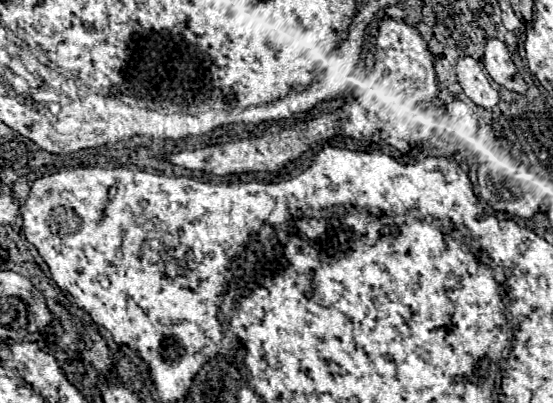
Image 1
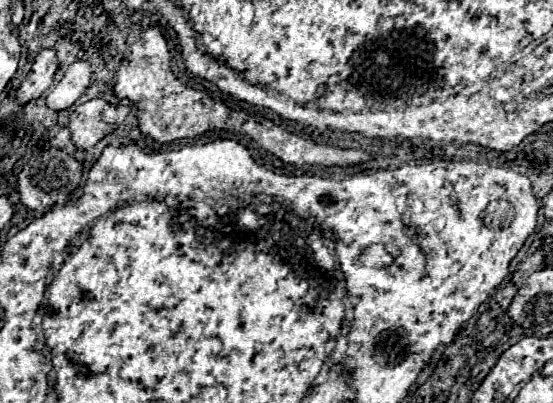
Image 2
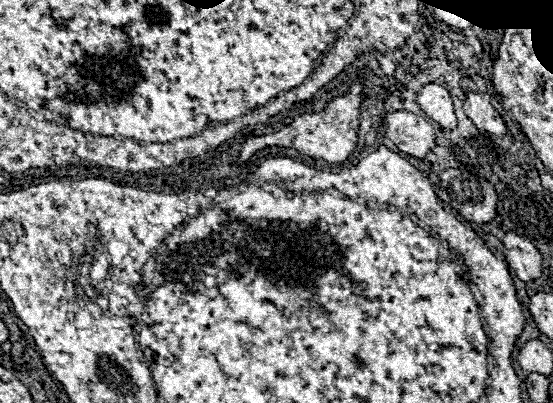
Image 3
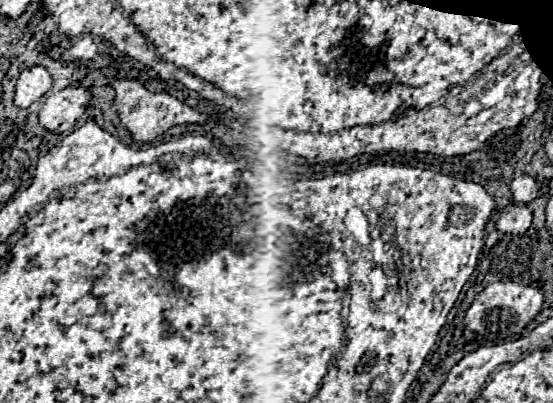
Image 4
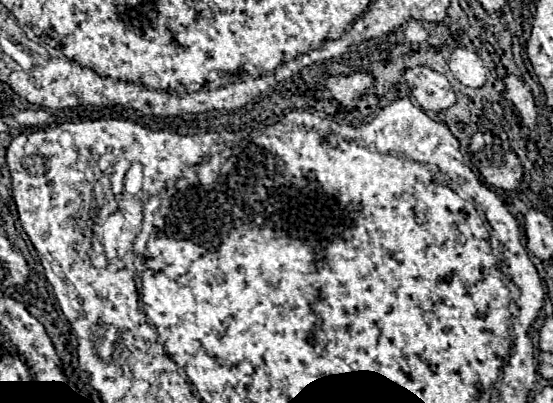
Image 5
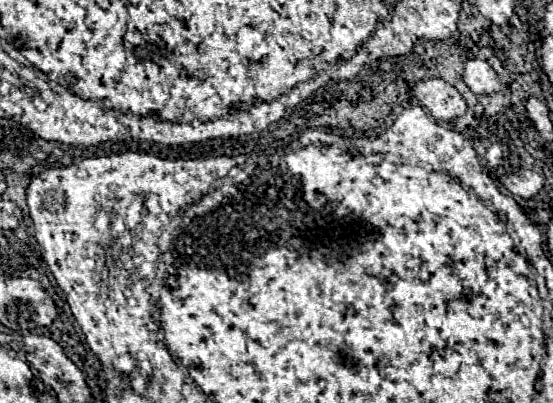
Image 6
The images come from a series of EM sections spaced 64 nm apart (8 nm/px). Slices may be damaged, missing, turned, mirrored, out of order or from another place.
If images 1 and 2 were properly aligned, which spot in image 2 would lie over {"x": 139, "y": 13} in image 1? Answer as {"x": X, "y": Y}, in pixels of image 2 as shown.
{"x": 421, "y": 8}

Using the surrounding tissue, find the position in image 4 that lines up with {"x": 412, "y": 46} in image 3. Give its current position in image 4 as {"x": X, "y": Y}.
{"x": 56, "y": 27}

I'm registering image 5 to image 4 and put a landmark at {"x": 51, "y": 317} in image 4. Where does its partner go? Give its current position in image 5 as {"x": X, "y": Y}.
{"x": 437, "y": 300}

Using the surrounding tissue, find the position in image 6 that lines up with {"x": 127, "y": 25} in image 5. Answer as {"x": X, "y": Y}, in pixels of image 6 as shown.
{"x": 137, "y": 58}

